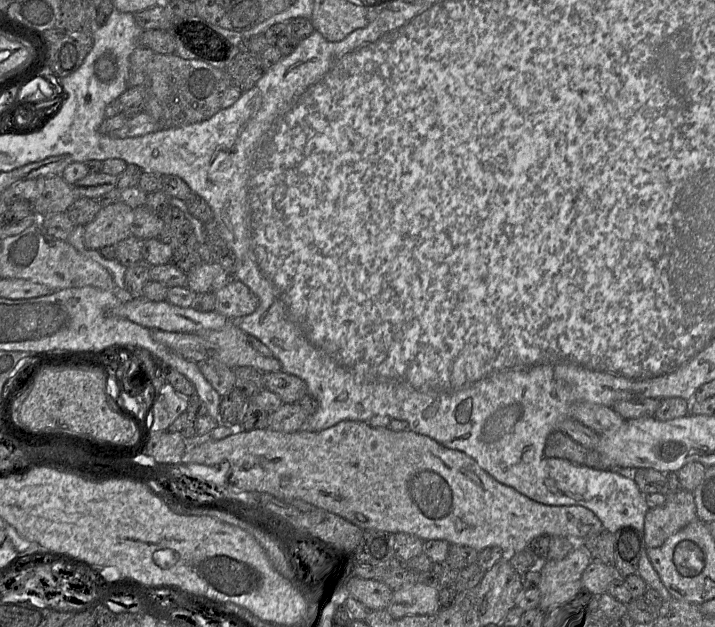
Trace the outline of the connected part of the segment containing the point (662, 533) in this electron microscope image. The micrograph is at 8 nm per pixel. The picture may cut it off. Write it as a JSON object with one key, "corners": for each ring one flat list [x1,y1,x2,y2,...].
{"corners":[[683,490,666,494,666,502,650,508,644,520,646,548,661,546,667,538,697,519,693,492]]}

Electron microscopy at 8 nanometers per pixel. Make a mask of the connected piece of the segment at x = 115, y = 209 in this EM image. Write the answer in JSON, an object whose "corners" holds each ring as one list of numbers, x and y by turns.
{"corners":[[121,201,102,206,97,215,84,226,85,246,101,249,128,238,132,235,133,211]]}

